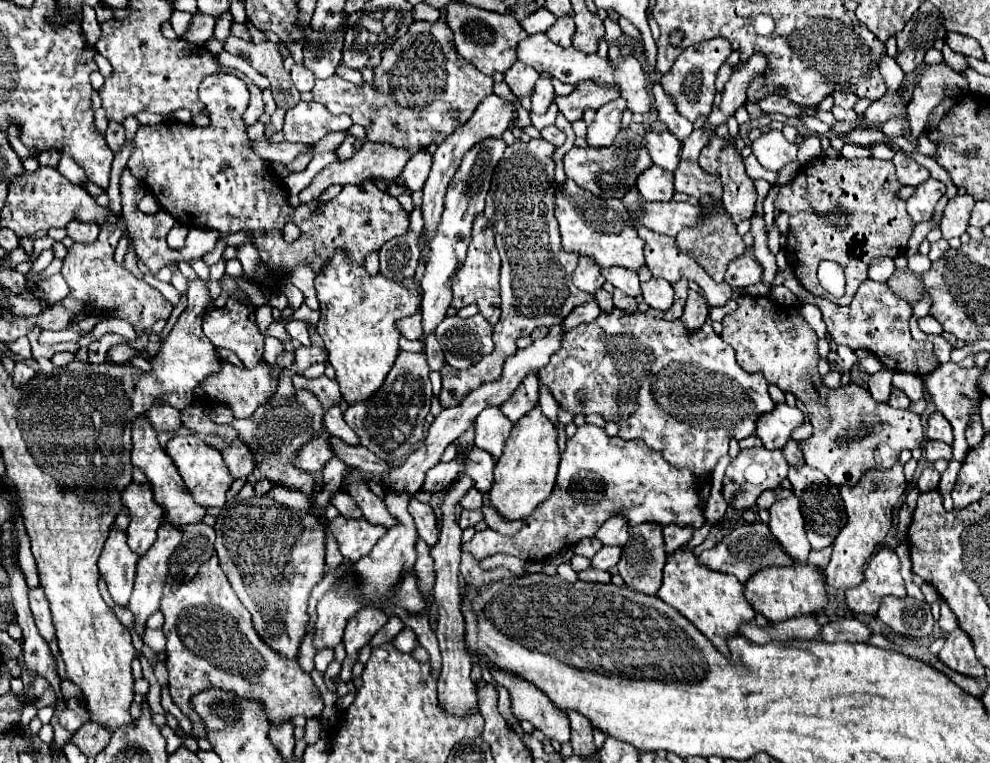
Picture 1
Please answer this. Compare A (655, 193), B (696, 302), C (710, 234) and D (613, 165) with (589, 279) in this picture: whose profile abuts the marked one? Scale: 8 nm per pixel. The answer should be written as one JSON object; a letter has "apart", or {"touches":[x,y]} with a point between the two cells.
{"A":"apart","B":"apart","C":"apart","D":"apart"}

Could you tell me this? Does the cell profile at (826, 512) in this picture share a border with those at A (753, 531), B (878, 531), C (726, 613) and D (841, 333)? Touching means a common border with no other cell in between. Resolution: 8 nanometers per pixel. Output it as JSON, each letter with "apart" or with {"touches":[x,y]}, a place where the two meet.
{"A":"apart","B":{"touches":[845,512]},"C":"apart","D":"apart"}

